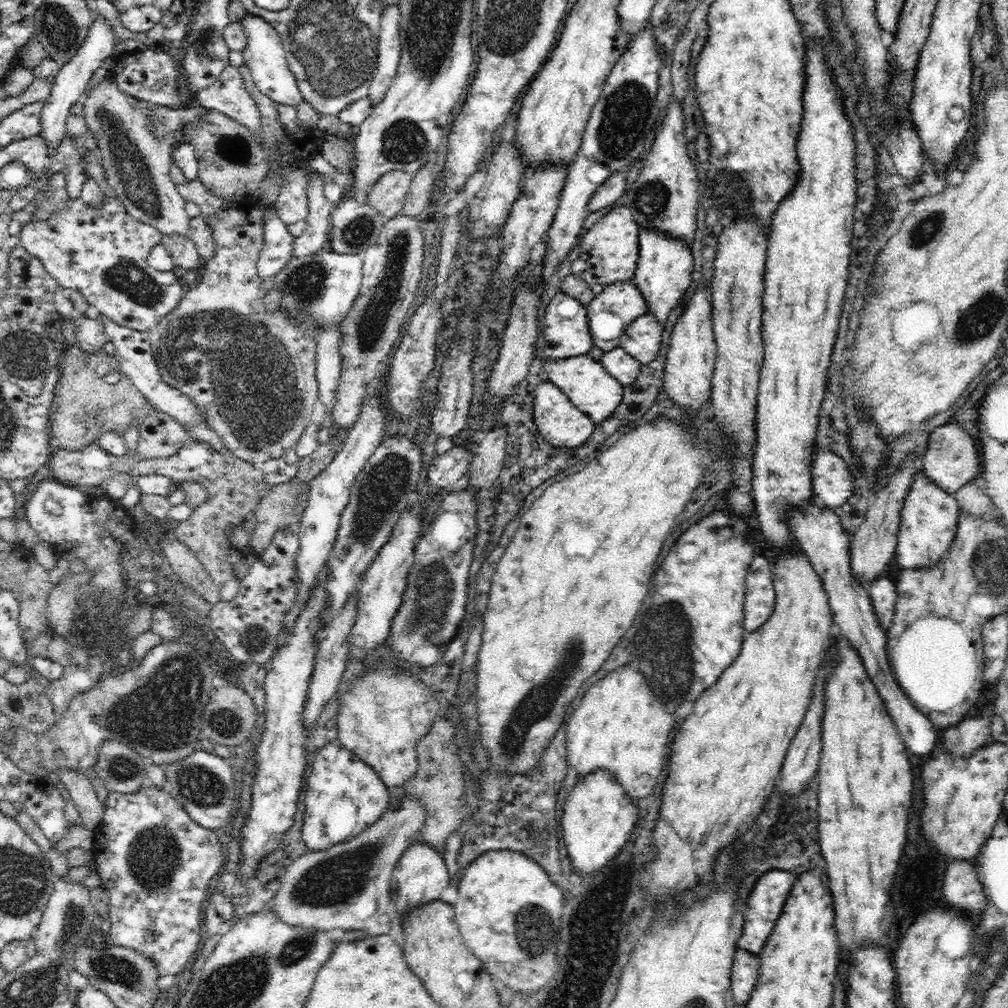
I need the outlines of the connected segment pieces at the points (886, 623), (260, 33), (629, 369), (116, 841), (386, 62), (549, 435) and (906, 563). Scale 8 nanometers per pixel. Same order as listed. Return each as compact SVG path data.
M878 576L866 587L878 622L887 631L892 624L891 620L897 599L895 584L887 577Z
M248 15L242 20L247 34L247 44L243 50L244 62L250 69L250 74L260 92L270 97L277 104L296 106L303 101L302 93L298 88L298 81L290 70L285 57L285 47L276 33L274 27L268 24L262 17Z
M616 347L608 352L604 352L601 360L603 368L622 386L632 384L640 375L642 365L633 356L630 356L622 347Z
M150 783L138 792L130 794L122 794L114 791L109 791L105 798L105 807L103 810L103 822L99 828L94 830L95 842L91 849L97 873L101 878L102 886L108 890L110 900L108 904L109 918L111 928L108 933L108 942L114 945L120 945L126 948L134 949L144 953L146 957L152 959L156 963L156 968L161 976L166 974L176 975L184 969L188 958L198 950L198 943L201 942L200 937L200 908L202 908L202 900L206 898L206 890L211 886L210 880L218 873L222 873L225 858L222 856L222 844L218 842L218 836L214 829L207 829L200 826L190 815L184 810L184 807L174 797L171 796L168 790L160 786L154 786Z
M396 1L383 9L380 17L377 66L367 95L374 105L384 98L396 76L402 54L400 32L400 9Z
M548 380L539 383L535 388L533 417L542 437L550 444L560 448L576 448L580 444L585 444L597 425L592 421L590 415L580 411L568 395Z
M919 465L903 503L895 559L902 569L927 567L939 561L953 544L960 512L955 494L938 487Z

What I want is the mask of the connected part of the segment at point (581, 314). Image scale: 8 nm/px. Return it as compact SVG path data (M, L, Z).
M563 291L558 292L552 298L552 301L545 310L544 347L539 351L541 359L568 358L590 352L590 348L594 344L589 329L587 312L587 306Z

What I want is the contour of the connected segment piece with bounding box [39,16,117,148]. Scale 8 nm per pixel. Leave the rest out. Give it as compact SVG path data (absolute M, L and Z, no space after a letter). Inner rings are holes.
M95 16L95 21L91 25L88 36L84 39L82 46L78 48L78 52L74 54L70 62L67 62L59 69L58 74L55 76L51 93L43 101L39 135L45 140L47 148L56 148L66 138L66 122L70 114L68 110L83 98L88 82L90 82L90 78L92 78L92 74L96 72L96 69L102 66L106 58L115 54L113 48L117 39L112 25L108 21L104 21L102 16Z

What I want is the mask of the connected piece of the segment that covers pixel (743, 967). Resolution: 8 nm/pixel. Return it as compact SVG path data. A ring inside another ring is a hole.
M738 950L736 958L733 960L732 976L730 976L732 1000L736 1000L736 1004L743 1005L750 1000L750 994L756 986L756 978L758 978L758 966L760 966L760 958L756 954L750 954L746 950Z

